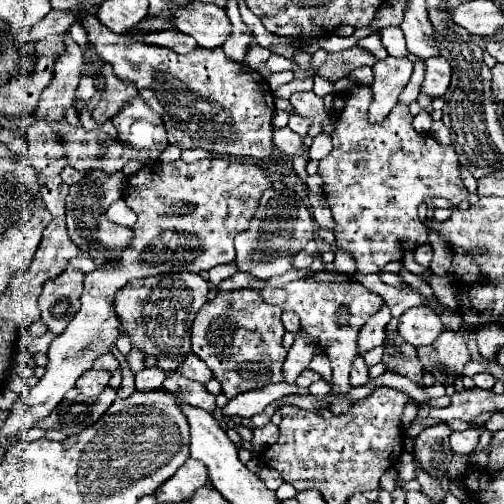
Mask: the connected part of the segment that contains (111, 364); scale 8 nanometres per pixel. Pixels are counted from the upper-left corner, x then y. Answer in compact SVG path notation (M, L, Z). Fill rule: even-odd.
M106 353L106 355L102 355L102 357L98 357L98 359L94 361L94 367L92 367L92 369L108 369L108 371L116 371L118 367L120 367L120 363L116 361L116 357L110 355L110 353Z

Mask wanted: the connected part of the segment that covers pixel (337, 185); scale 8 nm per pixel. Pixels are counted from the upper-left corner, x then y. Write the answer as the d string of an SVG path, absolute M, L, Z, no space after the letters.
M352 83L344 93L344 109L334 111L334 149L320 159L318 173L324 179L324 195L336 221L336 241L342 249L350 251L356 259L356 273L370 275L380 273L390 261L400 261L404 247L416 247L428 243L428 233L418 217L418 205L426 197L444 197L454 207L468 199L468 189L460 177L458 155L452 145L438 143L428 133L418 133L412 127L412 115L408 105L398 103L382 123L370 123L368 107L372 103L372 87Z

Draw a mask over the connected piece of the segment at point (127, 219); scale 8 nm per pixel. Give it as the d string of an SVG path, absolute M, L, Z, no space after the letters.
M118 199L116 203L112 203L106 211L106 217L116 223L116 225L124 225L124 227L132 227L136 223L136 215L134 211L124 203L124 199Z

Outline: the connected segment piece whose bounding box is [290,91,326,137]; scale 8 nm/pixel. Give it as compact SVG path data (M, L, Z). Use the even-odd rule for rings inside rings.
M298 91L290 97L290 105L292 105L294 113L310 119L308 135L316 137L322 131L322 121L324 121L324 115L326 115L326 111L320 111L322 109L320 97L314 95L314 91Z

